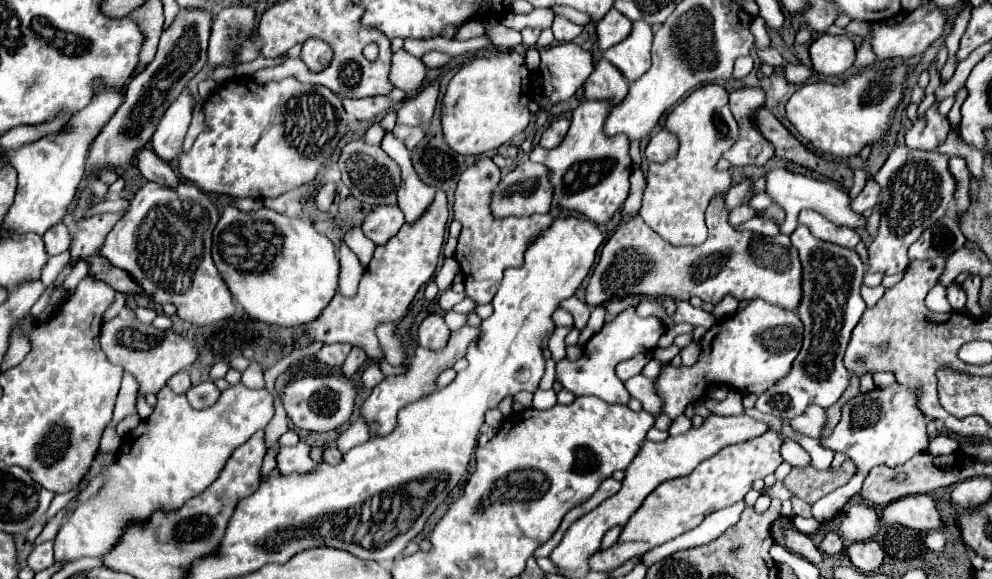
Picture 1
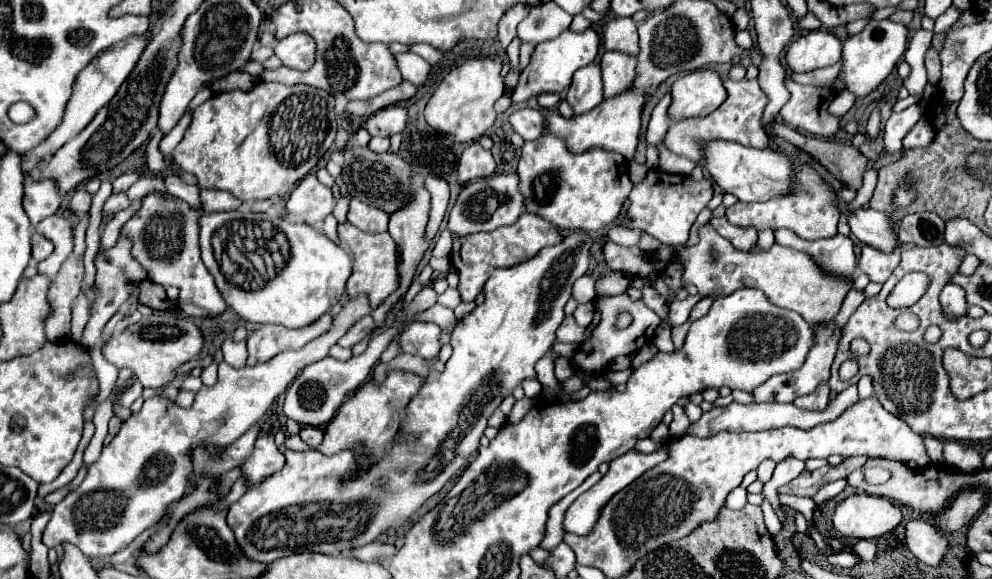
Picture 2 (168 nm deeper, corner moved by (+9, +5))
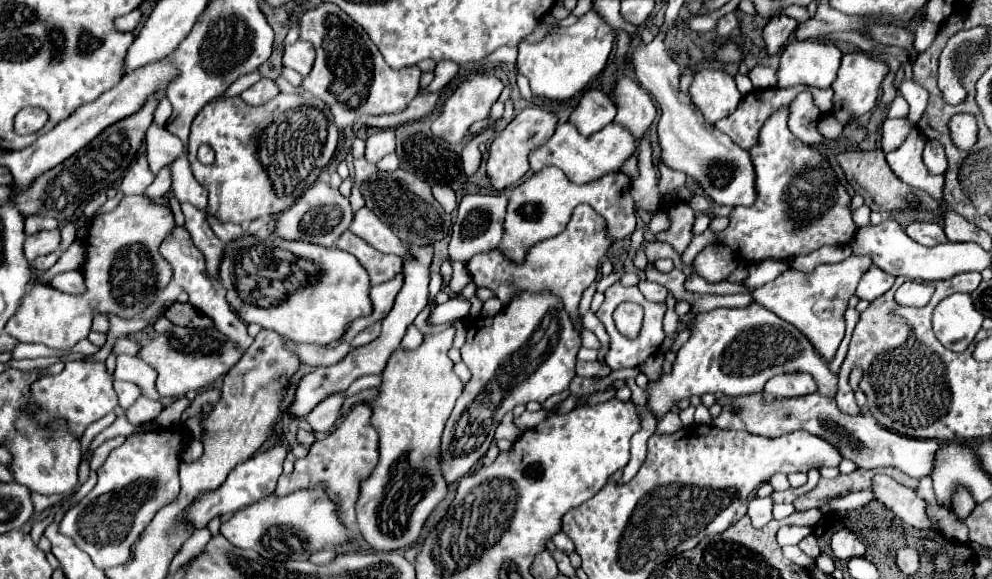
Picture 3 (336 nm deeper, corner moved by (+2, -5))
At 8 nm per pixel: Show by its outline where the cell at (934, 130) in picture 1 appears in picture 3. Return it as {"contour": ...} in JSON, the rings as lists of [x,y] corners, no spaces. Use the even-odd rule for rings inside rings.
{"contour":[[[930,139],[924,147],[924,165],[928,167],[930,173],[934,175],[942,175],[946,171],[946,153],[944,147],[940,145],[940,141]]]}

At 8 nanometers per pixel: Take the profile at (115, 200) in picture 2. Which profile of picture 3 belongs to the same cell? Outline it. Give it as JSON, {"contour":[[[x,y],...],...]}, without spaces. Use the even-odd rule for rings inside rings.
{"contour":[[[138,157],[132,167],[128,169],[122,185],[120,185],[120,191],[122,195],[144,195],[146,187],[154,181],[154,175],[150,173],[148,169],[148,163],[146,163],[146,157]]]}

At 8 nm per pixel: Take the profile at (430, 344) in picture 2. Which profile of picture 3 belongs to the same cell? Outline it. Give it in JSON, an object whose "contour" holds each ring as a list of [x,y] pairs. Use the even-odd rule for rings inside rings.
{"contour":[[[446,329],[442,333],[424,335],[424,341],[414,351],[394,351],[388,359],[388,365],[382,373],[380,397],[372,401],[374,407],[372,425],[380,433],[380,461],[368,477],[368,481],[360,487],[360,499],[356,505],[358,513],[358,529],[364,541],[378,551],[394,551],[412,545],[422,531],[424,521],[434,511],[434,507],[446,497],[446,485],[440,477],[440,437],[444,425],[456,405],[456,399],[462,393],[462,381],[452,371],[452,361],[448,357],[448,349],[452,347],[454,329]]]}

